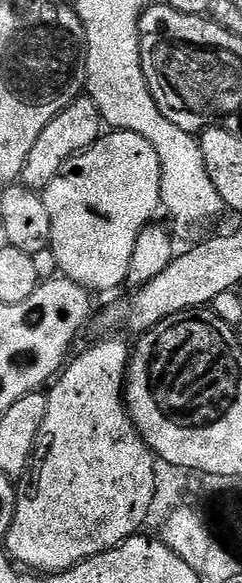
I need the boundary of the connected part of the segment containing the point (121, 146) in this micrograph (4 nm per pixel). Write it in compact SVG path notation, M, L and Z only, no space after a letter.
M125 132L103 133L91 149L82 150L66 161L66 167L44 192L48 216L52 219L50 251L56 256L56 264L65 277L91 292L114 290L126 282L136 240L140 240L143 228L155 221L154 213L159 213L162 204L161 167L156 148L152 148L142 134Z

